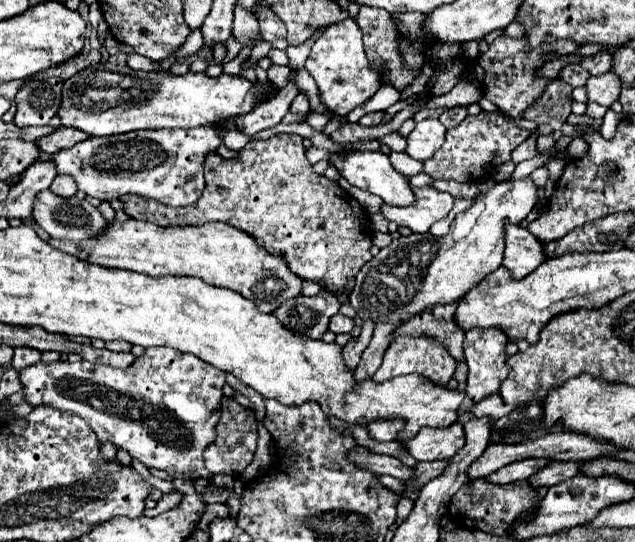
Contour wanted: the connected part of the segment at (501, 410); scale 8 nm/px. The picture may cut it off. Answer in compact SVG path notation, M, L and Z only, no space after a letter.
M492 395L490 399L482 399L476 407L472 407L472 413L474 415L488 415L490 417L490 421L494 423L494 421L498 421L500 417L504 417L504 415L508 415L512 411L512 407L510 405L504 405L502 403L502 397L500 395Z

